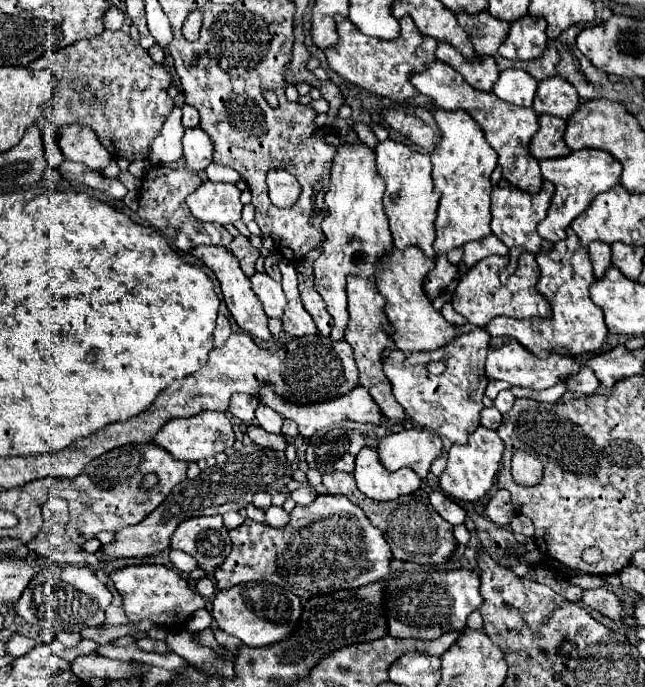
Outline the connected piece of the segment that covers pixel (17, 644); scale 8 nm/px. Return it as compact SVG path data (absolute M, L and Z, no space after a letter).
M13 634L7 642L5 642L5 652L7 652L7 656L13 656L13 658L19 658L19 656L23 656L29 648L33 648L35 644L41 644L43 640L39 638L39 640L33 640L33 638L27 638L27 636L23 636L23 634Z

